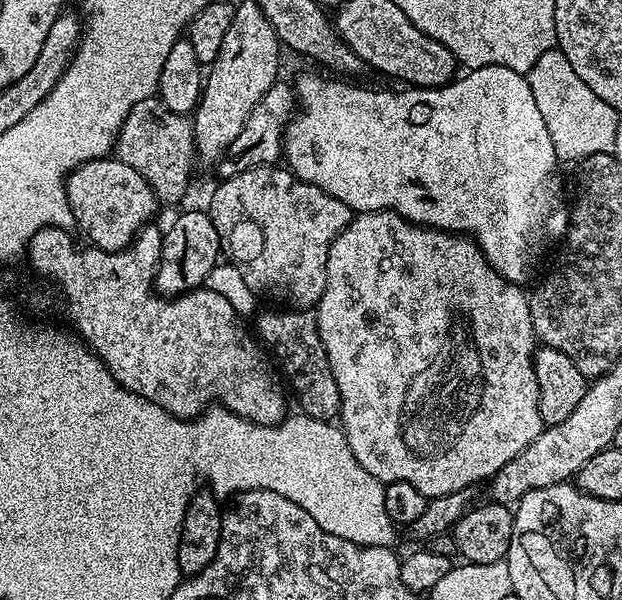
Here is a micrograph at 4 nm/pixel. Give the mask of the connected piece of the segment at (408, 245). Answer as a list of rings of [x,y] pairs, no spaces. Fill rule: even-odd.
[[[367,210],[358,212],[351,217],[343,230],[335,234],[330,242],[330,247],[326,253],[326,283],[324,284],[324,292],[320,296],[316,307],[316,317],[318,319],[318,336],[322,341],[322,347],[326,353],[328,364],[332,368],[332,376],[336,380],[336,388],[340,394],[340,429],[346,434],[348,440],[348,448],[352,448],[352,456],[356,456],[356,460],[360,464],[360,468],[364,468],[364,472],[372,472],[372,476],[376,476],[376,480],[381,482],[407,482],[412,484],[412,488],[417,488],[426,499],[439,498],[440,496],[448,496],[452,492],[460,492],[461,490],[469,490],[477,487],[477,482],[485,483],[494,477],[500,468],[504,468],[504,464],[508,464],[508,460],[512,460],[520,452],[524,452],[524,448],[528,448],[528,444],[532,444],[532,440],[536,440],[536,436],[544,428],[544,423],[540,412],[538,411],[538,385],[536,384],[536,372],[534,371],[534,351],[536,349],[536,339],[534,337],[534,326],[530,323],[530,299],[524,293],[523,287],[513,282],[507,282],[497,274],[495,270],[488,264],[488,260],[482,255],[482,249],[479,248],[477,242],[469,236],[463,236],[445,230],[433,230],[431,226],[418,226],[415,222],[409,222],[404,216],[400,216],[395,210]]]

